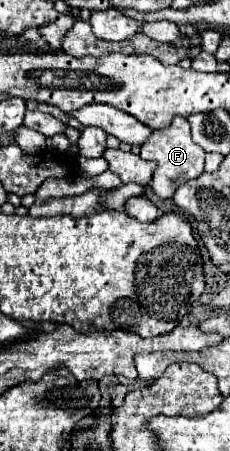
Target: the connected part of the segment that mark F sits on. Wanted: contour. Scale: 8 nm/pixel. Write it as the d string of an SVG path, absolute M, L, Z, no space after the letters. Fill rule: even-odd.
M177 116L177 118L173 118L173 122L171 122L169 128L151 132L149 140L141 146L141 158L157 162L157 168L155 168L153 178L149 182L149 186L153 188L153 192L159 198L171 198L181 184L185 184L191 178L197 178L203 172L205 150L201 150L201 146L197 146L193 142L193 138L189 134L189 122L187 122L187 118Z

